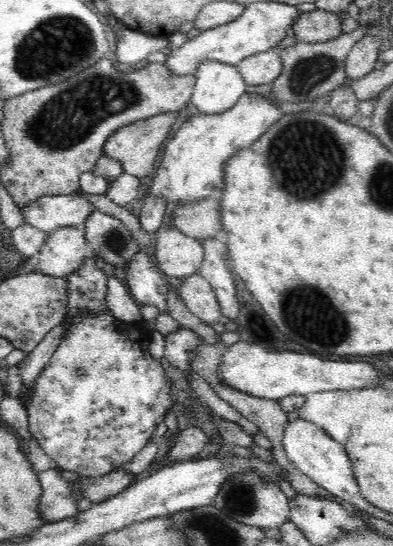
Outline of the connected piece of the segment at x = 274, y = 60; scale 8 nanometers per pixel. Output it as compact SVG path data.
M271 49L244 58L237 68L246 86L271 86L282 71L282 58L275 49Z

